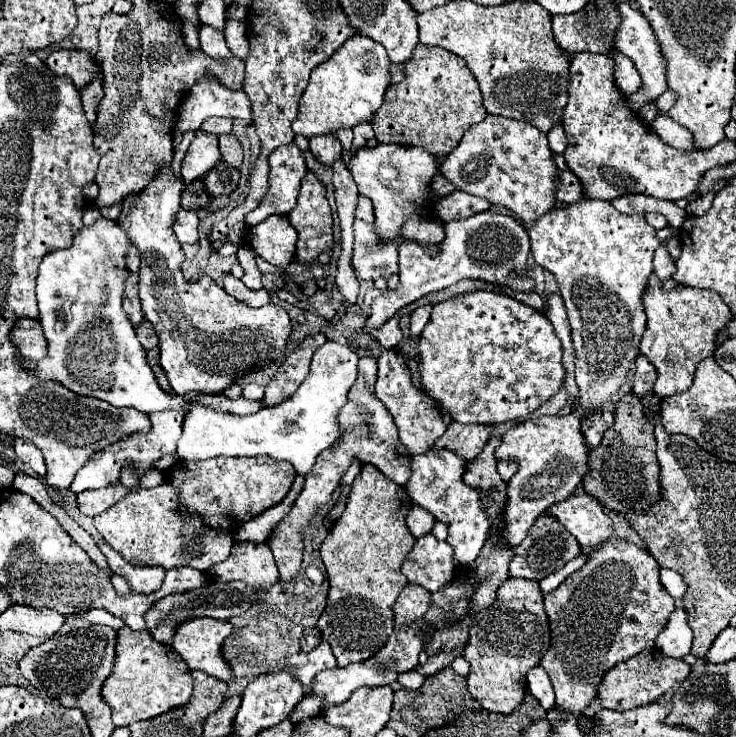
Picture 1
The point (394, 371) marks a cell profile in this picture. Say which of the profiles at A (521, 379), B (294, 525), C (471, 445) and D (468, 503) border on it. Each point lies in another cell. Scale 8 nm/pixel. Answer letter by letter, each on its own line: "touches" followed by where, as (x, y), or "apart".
A: touches (431, 400)
B: touches (388, 411)
C: touches (439, 437)
D: touches (421, 453)

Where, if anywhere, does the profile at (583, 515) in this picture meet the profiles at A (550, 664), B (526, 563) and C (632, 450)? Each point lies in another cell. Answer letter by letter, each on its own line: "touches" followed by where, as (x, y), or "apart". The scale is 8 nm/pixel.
A: touches (601, 542)
B: touches (564, 528)
C: touches (593, 497)

